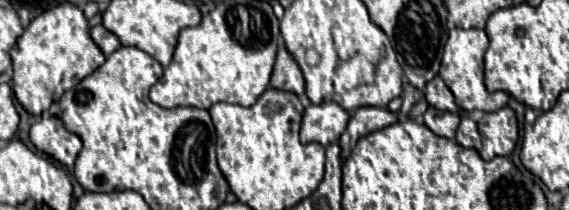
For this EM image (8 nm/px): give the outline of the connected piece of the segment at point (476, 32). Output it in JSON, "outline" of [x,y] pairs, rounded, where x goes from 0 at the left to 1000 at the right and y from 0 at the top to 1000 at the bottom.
{"outline":[[[794,138],[780,224],[773,310],[773,367],[801,462],[801,500],[819,529],[875,529],[896,471],[886,433],[854,433],[851,414],[851,243],[858,233],[858,176],[851,138]]]}

